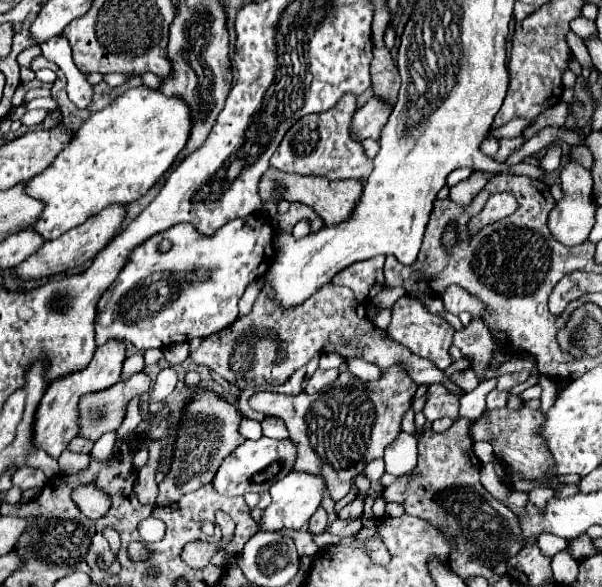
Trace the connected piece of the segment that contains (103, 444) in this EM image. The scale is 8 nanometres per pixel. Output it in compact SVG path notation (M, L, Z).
M108 432L102 435L94 443L91 456L99 461L105 461L112 455L113 447L116 442L116 432Z

